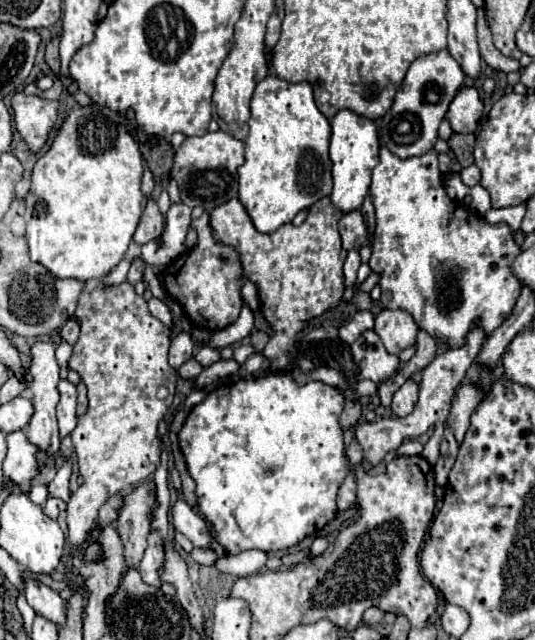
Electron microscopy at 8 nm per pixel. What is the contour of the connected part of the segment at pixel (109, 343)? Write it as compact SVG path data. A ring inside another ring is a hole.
M128 281L110 289L96 285L92 291L84 291L78 299L76 319L80 325L80 339L74 345L74 355L68 367L78 371L80 379L88 387L88 409L82 417L78 417L78 425L70 435L74 451L78 455L80 475L84 477L84 485L80 485L80 489L70 497L66 509L68 545L72 555L76 555L80 551L80 545L86 541L100 505L114 493L130 493L136 483L146 481L160 465L158 423L172 405L178 379L178 371L168 365L170 329L150 315L144 297L136 295L134 287ZM160 387L166 387L170 391L166 399L158 399L156 393Z

